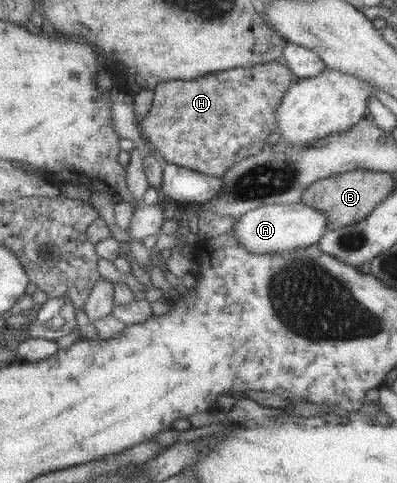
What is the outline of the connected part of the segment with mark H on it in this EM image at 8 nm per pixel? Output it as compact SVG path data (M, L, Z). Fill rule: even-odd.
M276 61L256 64L248 68L236 67L226 71L212 71L210 74L202 75L200 78L196 79L174 79L171 82L158 83L158 86L152 90L154 101L151 103L150 110L145 118L140 120L140 125L138 126L141 138L146 141L151 152L161 155L165 162L177 165L181 168L196 171L204 175L221 177L221 175L224 175L224 172L237 161L251 155L256 155L265 147L268 135L276 131L276 109L278 109L280 99L282 99L282 97L286 94L288 87L290 87L294 80L294 76L290 73L290 71L288 71L284 63Z

